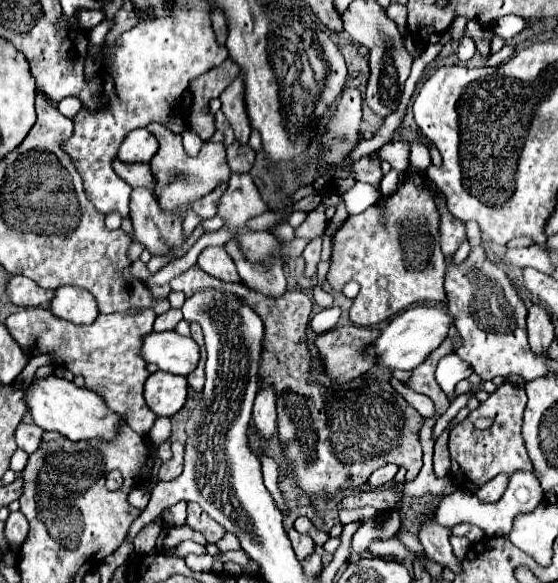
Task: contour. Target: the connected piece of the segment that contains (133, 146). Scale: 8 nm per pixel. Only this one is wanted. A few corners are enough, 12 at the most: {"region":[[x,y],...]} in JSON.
{"region":[[135,128],[121,142],[123,162],[149,162],[159,144],[147,128]]}

